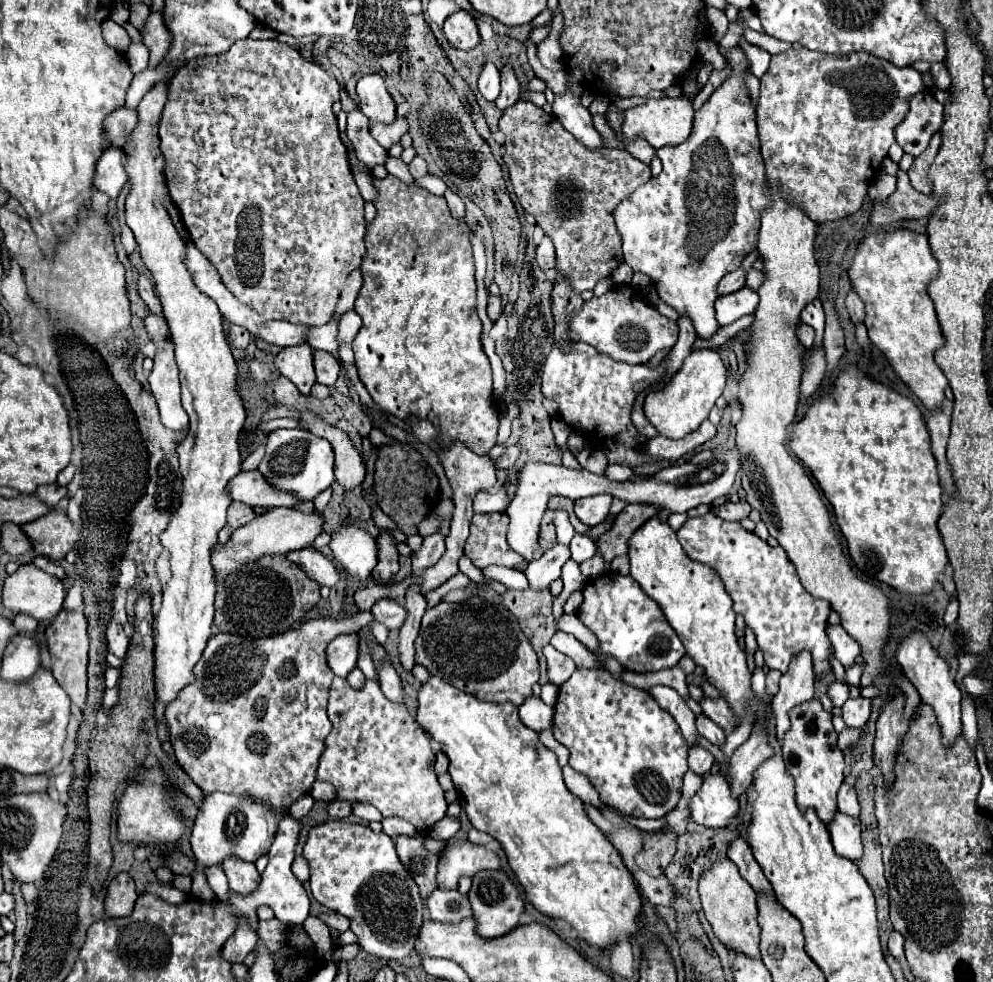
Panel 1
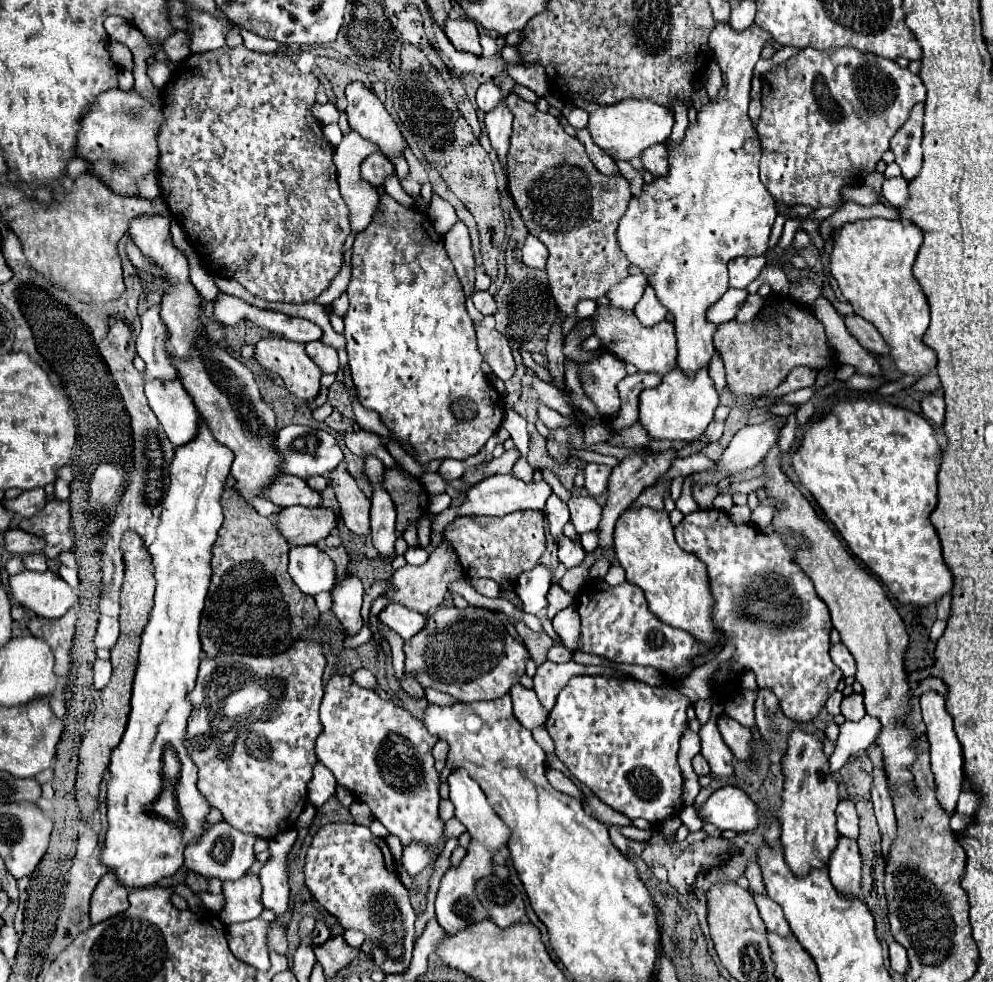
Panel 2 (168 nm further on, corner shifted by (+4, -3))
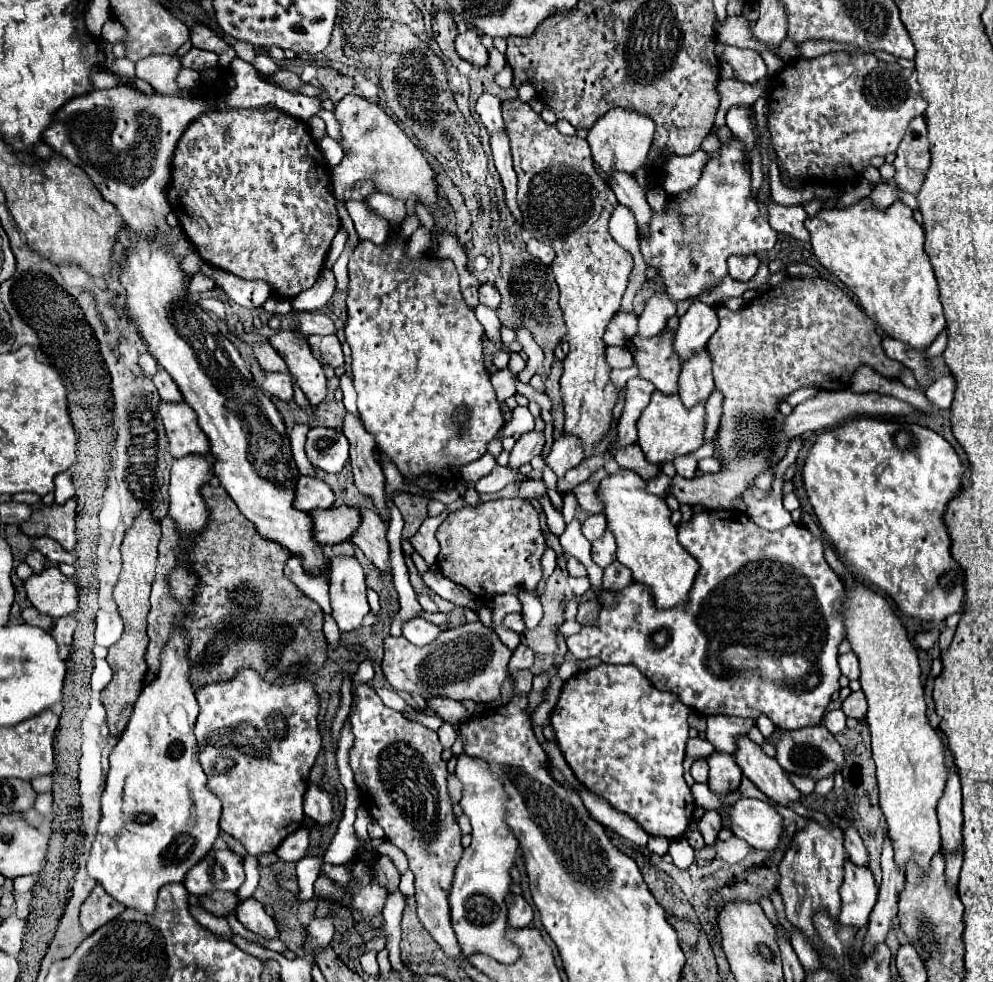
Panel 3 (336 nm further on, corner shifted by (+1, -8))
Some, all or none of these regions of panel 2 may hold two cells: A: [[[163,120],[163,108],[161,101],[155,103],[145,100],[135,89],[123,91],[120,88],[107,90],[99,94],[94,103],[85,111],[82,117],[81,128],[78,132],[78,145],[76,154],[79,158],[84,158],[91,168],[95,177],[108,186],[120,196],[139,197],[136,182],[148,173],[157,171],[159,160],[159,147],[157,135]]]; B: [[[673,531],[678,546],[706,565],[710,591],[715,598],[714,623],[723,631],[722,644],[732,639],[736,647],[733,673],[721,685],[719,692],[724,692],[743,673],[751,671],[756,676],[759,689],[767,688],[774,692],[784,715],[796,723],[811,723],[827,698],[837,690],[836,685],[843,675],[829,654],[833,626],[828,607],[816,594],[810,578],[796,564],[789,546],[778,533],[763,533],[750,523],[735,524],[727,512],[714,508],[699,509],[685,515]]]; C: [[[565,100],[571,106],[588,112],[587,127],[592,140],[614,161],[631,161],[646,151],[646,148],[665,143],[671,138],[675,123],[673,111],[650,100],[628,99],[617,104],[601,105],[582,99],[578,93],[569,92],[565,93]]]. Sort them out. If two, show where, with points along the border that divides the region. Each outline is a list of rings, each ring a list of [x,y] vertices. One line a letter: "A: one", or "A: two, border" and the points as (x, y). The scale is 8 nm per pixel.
A: one
B: one
C: one

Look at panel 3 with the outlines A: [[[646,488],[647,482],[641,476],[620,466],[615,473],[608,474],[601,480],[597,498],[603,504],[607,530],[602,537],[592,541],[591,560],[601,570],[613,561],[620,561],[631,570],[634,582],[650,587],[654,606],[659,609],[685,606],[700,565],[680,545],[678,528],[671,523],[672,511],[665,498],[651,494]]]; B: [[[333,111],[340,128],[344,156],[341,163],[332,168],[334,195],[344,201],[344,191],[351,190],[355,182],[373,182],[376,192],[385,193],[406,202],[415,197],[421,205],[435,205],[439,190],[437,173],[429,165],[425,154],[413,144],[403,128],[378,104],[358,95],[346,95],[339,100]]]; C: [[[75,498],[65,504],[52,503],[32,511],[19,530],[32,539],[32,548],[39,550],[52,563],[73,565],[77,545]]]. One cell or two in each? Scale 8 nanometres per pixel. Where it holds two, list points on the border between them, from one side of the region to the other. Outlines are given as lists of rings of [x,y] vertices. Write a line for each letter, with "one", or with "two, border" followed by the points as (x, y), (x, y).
A: two, border (607, 530), (614, 539), (616, 559)
B: one
C: two, border (32, 540), (37, 536), (46, 535), (56, 540), (67, 550), (73, 552)

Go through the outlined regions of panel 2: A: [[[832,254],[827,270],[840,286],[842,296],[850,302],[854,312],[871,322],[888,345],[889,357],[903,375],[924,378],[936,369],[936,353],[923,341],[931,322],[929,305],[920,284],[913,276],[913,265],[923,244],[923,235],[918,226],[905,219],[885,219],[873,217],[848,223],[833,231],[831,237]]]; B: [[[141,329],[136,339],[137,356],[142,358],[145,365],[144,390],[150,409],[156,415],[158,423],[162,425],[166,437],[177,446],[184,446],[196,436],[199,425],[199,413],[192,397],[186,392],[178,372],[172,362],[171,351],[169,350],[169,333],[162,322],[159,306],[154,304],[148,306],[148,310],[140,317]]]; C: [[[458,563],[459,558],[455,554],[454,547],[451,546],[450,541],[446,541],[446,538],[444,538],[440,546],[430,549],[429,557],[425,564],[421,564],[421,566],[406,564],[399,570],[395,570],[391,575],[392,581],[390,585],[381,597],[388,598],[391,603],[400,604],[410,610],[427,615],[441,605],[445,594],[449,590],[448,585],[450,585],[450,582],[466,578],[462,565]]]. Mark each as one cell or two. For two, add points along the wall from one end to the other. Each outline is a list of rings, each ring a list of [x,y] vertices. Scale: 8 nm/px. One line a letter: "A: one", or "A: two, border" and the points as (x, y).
A: one
B: two, border (178, 377), (171, 379), (161, 379), (159, 377), (144, 378)
C: one

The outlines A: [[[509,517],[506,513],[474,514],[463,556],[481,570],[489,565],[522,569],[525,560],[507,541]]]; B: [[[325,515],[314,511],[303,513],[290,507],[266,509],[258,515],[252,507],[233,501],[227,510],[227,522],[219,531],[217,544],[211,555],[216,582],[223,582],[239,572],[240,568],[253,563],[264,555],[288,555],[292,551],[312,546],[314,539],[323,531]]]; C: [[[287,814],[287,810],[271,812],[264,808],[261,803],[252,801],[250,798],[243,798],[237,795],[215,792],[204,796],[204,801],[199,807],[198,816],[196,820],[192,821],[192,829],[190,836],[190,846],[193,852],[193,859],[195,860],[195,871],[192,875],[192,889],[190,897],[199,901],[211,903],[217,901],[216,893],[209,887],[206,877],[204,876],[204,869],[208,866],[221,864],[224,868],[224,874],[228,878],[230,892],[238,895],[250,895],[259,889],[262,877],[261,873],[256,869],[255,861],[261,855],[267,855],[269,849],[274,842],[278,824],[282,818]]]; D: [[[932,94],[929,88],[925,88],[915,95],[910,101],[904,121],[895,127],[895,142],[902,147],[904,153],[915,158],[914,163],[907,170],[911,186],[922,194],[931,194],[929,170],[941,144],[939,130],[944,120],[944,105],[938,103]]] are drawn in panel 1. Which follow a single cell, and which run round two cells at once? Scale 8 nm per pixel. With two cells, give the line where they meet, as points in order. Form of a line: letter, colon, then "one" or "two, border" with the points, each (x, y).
A: one
B: two, border (257, 516), (240, 526), (225, 542), (217, 544)
C: two, border (220, 863), (231, 856), (254, 863)
D: two, border (938, 132), (931, 137), (927, 146), (915, 158)

